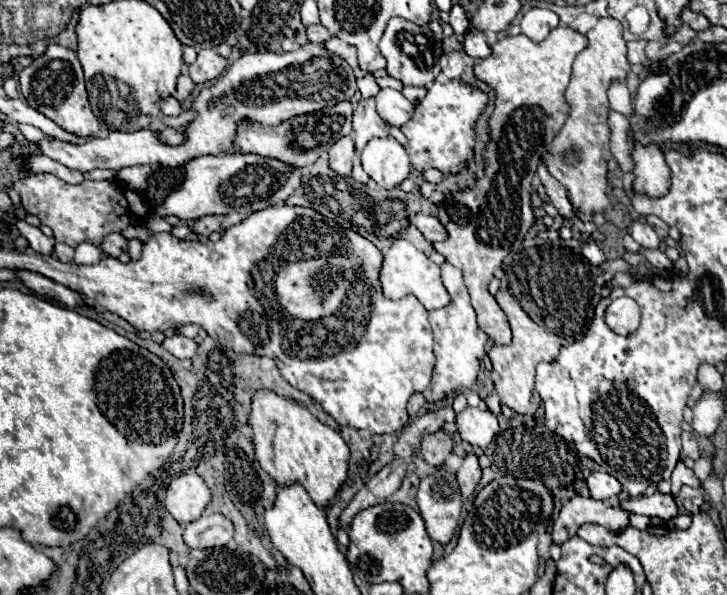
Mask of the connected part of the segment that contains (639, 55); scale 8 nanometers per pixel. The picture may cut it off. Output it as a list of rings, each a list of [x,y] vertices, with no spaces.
[[[638,40],[638,42],[628,42],[628,62],[630,62],[630,64],[640,66],[640,64],[646,60],[644,46],[646,46],[646,42],[644,42],[644,40]]]

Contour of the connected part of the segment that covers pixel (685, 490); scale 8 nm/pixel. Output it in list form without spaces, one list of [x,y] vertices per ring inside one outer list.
[[[682,486],[680,490],[680,504],[688,514],[696,514],[704,506],[704,490]]]

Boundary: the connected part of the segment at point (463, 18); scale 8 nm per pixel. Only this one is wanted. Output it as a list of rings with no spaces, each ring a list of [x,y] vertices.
[[[452,6],[452,10],[450,10],[450,20],[448,20],[448,22],[450,22],[450,26],[454,28],[454,32],[456,32],[458,36],[466,34],[468,28],[470,28],[468,16],[466,16],[466,12],[464,12],[462,6]]]

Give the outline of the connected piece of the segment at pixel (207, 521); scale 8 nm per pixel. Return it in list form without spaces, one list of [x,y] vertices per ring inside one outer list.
[[[204,514],[184,524],[184,542],[190,548],[226,546],[234,538],[234,524],[222,514]]]

